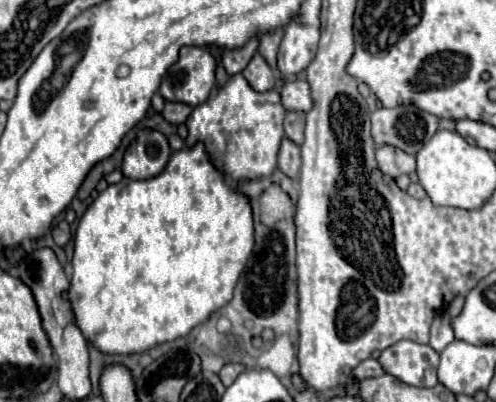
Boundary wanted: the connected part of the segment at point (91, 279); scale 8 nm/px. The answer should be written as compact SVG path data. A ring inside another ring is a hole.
M197 142L191 148L181 148L171 154L167 166L161 170L161 174L147 178L147 180L129 180L123 178L119 184L111 184L107 190L103 190L97 200L85 210L83 218L79 220L77 232L75 232L75 254L73 254L73 276L71 276L71 288L65 294L65 298L71 300L75 320L87 340L91 340L101 352L109 354L131 354L131 352L143 352L163 342L173 342L177 338L183 338L189 334L197 324L209 318L211 312L219 310L233 298L233 290L237 286L237 280L253 252L255 244L255 226L253 226L253 210L249 204L249 198L233 184L227 184L223 170L219 170L211 156L205 152L203 142Z

